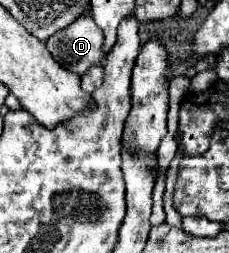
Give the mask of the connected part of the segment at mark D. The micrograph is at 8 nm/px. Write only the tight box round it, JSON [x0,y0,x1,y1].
[46,17,106,75]

